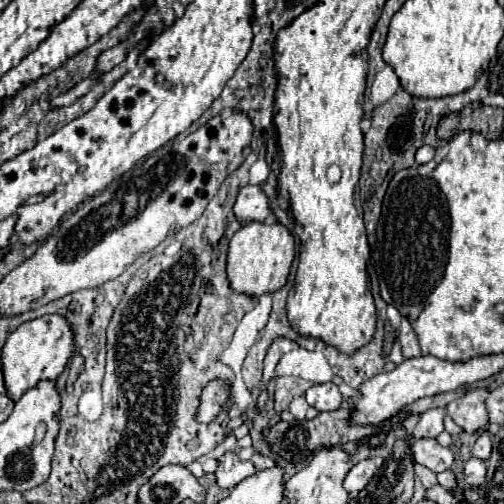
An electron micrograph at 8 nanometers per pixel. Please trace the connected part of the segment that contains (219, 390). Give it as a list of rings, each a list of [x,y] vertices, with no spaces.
[[[211,381],[211,383],[203,389],[197,419],[199,419],[201,423],[211,423],[211,421],[217,417],[217,413],[221,411],[221,405],[225,403],[225,399],[227,399],[227,391],[225,391],[223,383],[221,383],[221,381]]]

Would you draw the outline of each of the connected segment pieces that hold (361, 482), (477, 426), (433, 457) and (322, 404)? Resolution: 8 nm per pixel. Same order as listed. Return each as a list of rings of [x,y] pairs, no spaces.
[[[371,458],[365,459],[365,461],[359,461],[357,465],[351,467],[351,471],[347,473],[345,481],[343,481],[343,487],[347,489],[347,493],[359,493],[361,489],[367,487],[369,479],[374,477],[377,473],[377,467]]]
[[[473,389],[463,397],[451,401],[447,405],[449,417],[467,433],[477,433],[481,429],[487,429],[489,425],[487,409],[485,409],[487,395],[489,395],[487,389]]]
[[[417,439],[413,443],[415,461],[429,467],[433,473],[441,473],[453,465],[453,453],[447,447],[441,447],[437,439]]]
[[[321,383],[321,385],[309,387],[305,391],[305,399],[317,411],[335,411],[341,407],[341,401],[343,401],[335,383]]]

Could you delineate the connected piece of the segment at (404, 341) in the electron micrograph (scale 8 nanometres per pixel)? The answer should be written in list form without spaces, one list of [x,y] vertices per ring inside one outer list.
[[[403,319],[403,323],[401,323],[401,329],[399,329],[397,339],[401,343],[401,349],[403,349],[403,357],[405,359],[421,357],[421,349],[419,349],[419,343],[417,343],[417,335],[413,333],[413,329],[411,329],[411,325],[409,325],[407,319]]]

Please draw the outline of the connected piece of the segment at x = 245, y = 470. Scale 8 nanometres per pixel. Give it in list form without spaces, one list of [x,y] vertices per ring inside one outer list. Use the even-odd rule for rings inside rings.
[[[225,453],[219,459],[219,469],[217,469],[217,485],[223,489],[233,489],[239,481],[245,477],[253,475],[255,467],[251,461],[241,461],[237,453]]]

